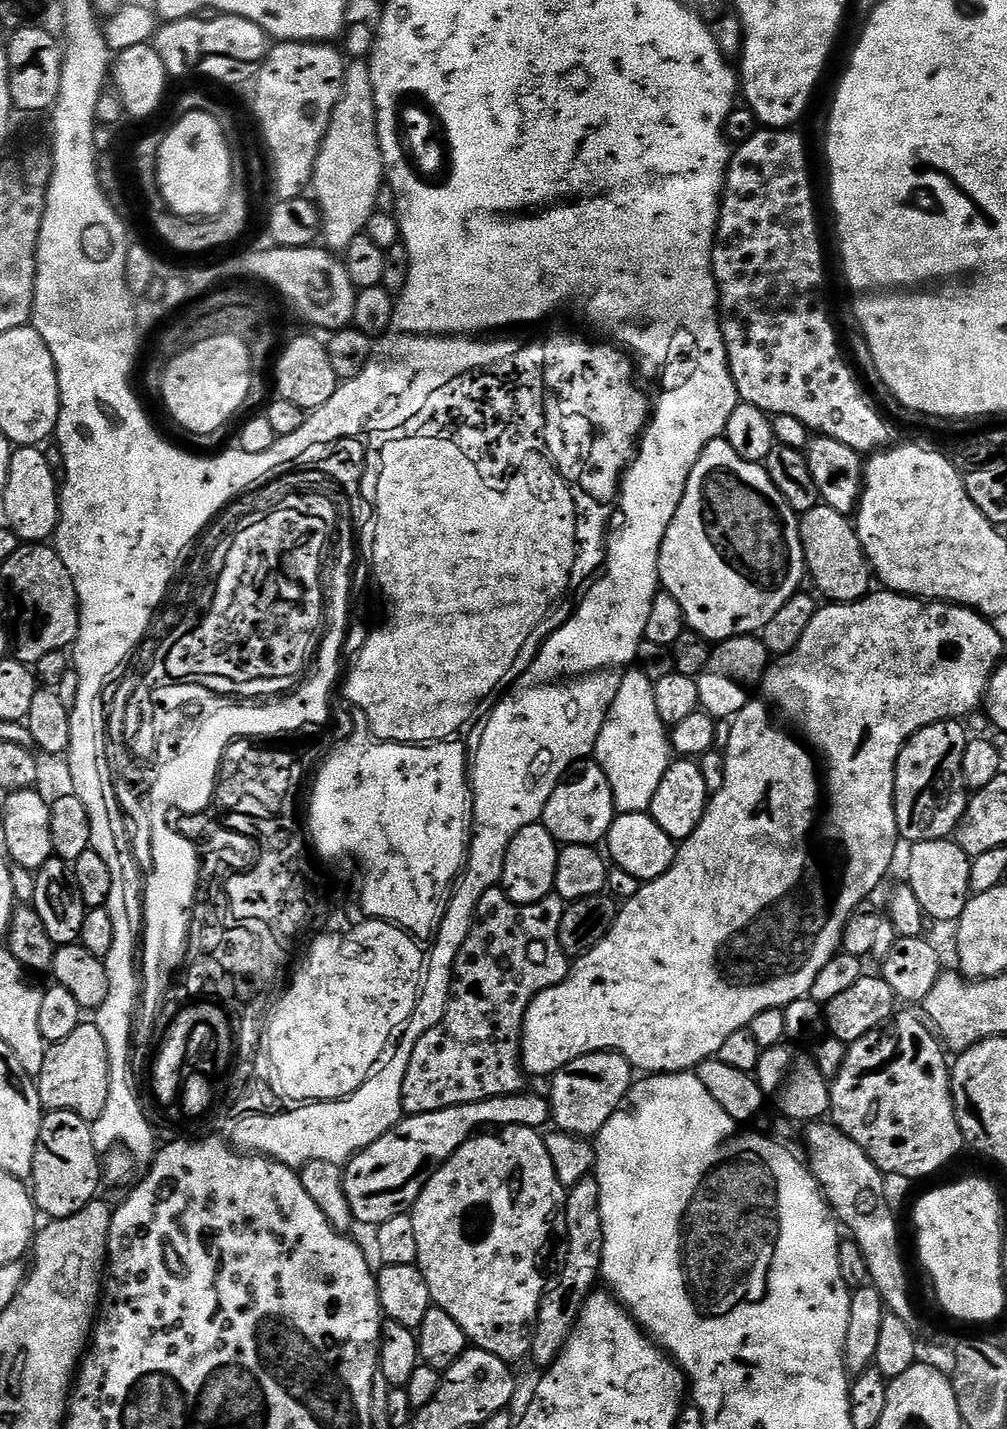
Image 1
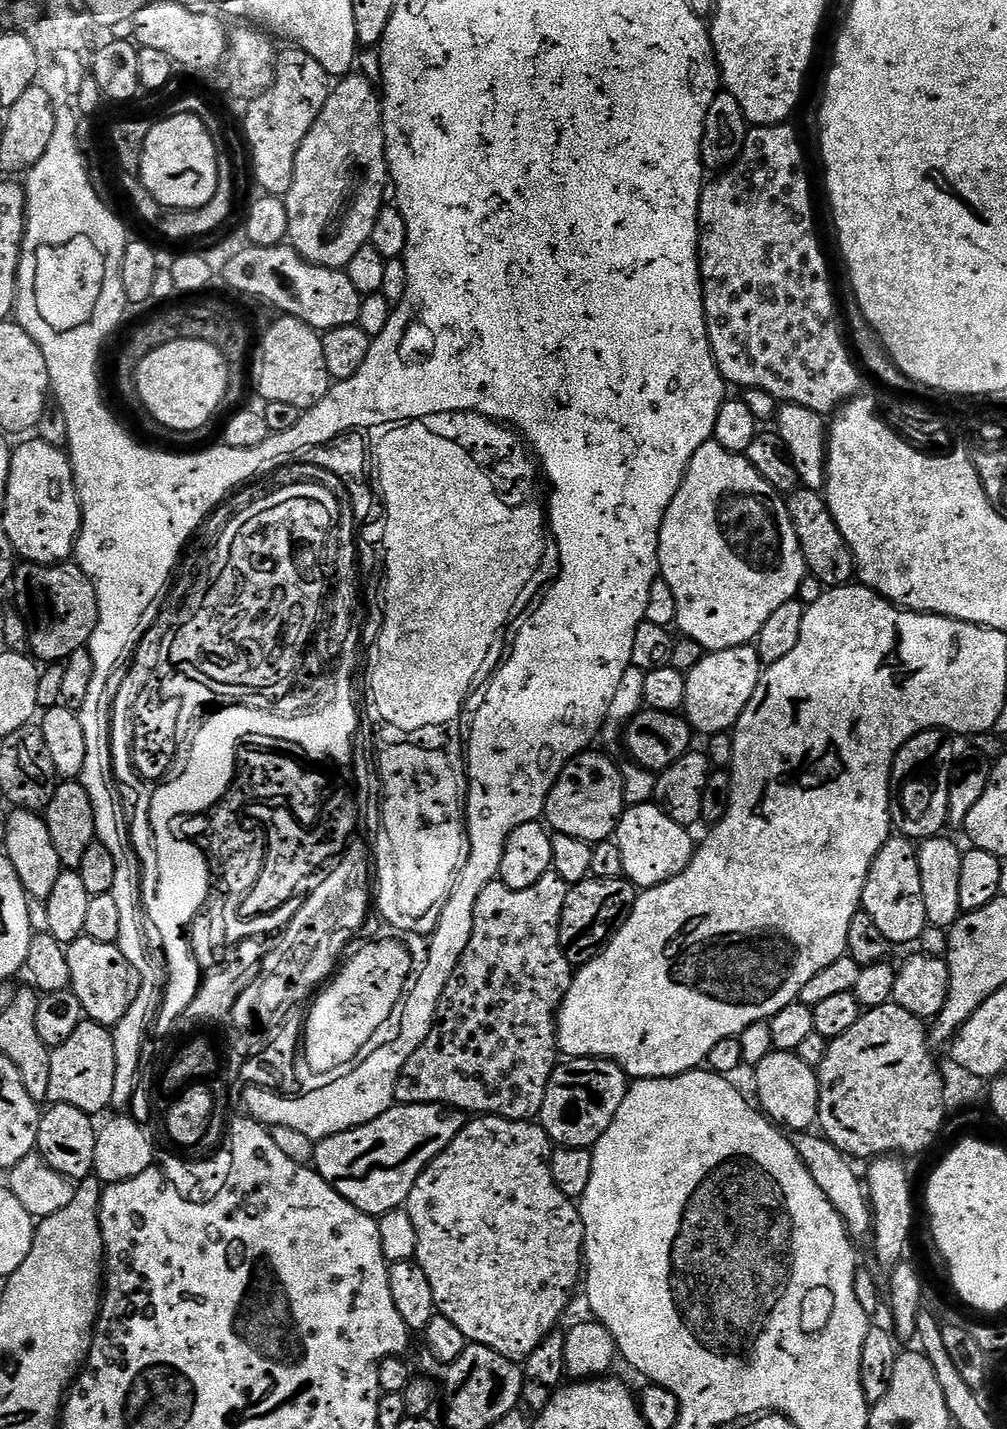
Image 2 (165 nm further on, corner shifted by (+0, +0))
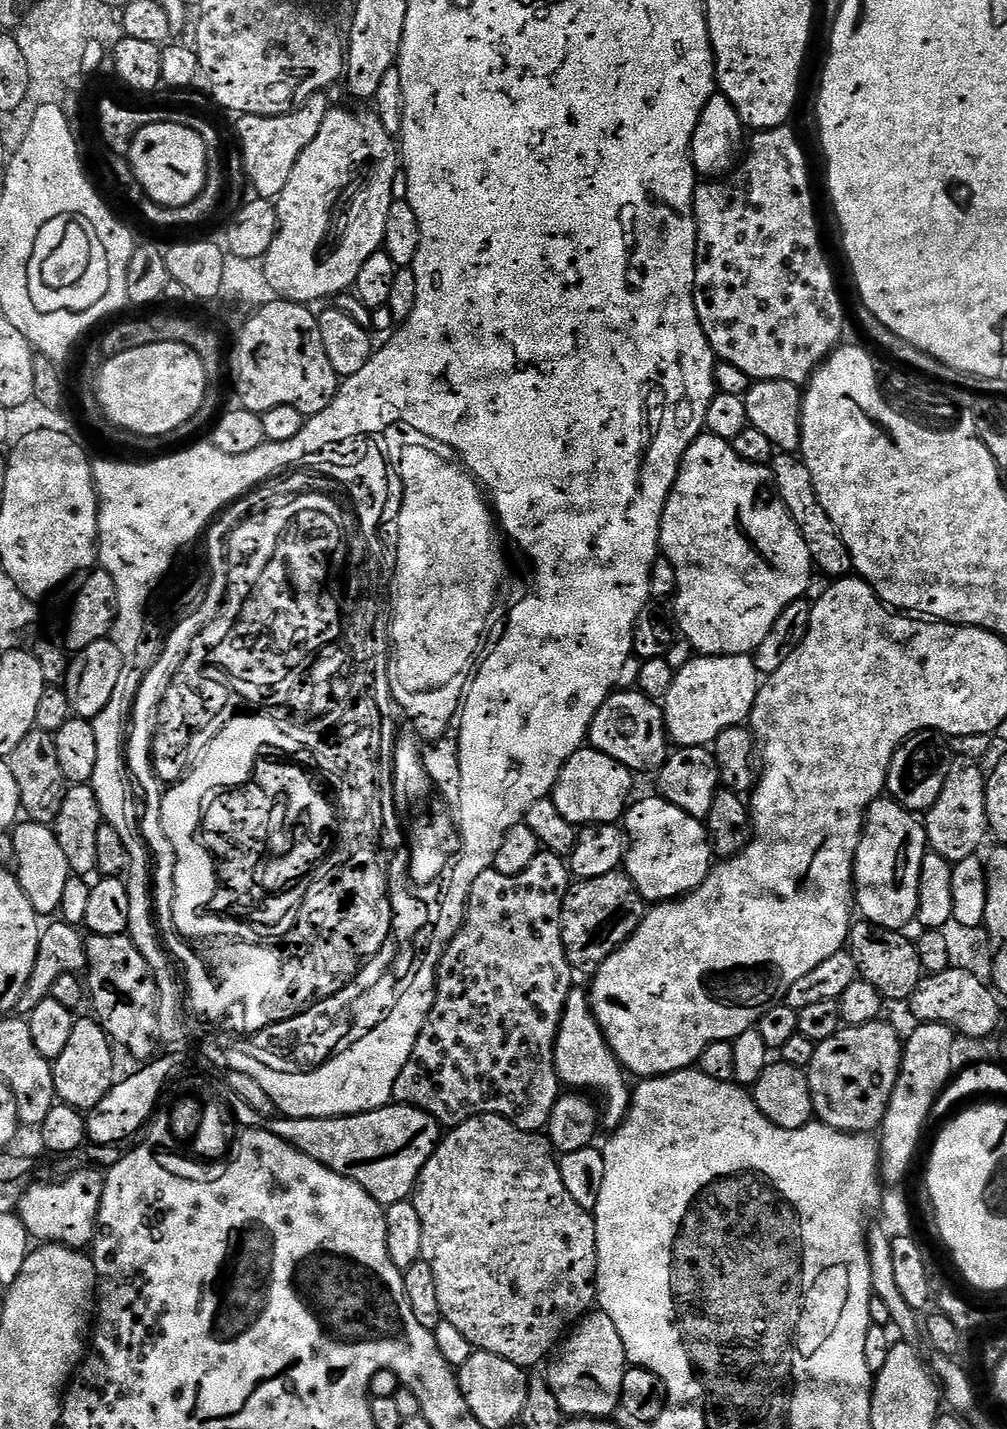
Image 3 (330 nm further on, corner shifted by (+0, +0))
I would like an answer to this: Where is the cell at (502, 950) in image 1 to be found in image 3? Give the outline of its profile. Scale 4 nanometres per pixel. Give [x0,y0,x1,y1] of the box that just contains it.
[392,850,574,1133]

